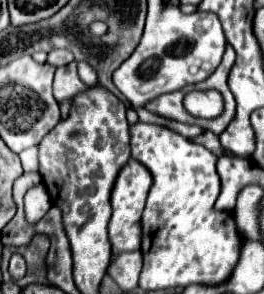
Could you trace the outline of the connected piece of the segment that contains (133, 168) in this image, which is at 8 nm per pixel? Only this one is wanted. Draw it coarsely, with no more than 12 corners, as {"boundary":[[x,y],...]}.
{"boundary":[[133,158],[111,190],[115,254],[141,248],[151,172]]}

